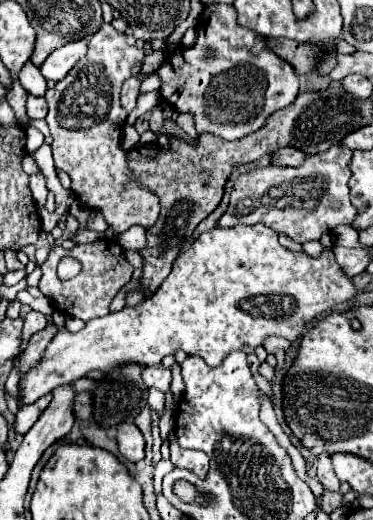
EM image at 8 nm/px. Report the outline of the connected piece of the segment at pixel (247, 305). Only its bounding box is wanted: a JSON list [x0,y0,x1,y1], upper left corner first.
[18,224,356,406]

